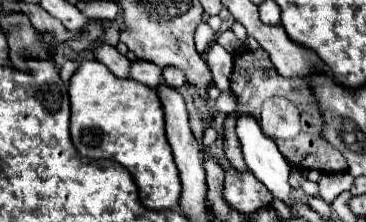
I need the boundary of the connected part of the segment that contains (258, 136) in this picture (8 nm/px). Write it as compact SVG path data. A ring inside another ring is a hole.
M252 114L236 116L236 136L242 144L242 154L248 170L266 184L266 188L282 202L292 200L292 186L288 184L290 164L280 154L276 142L266 136Z

